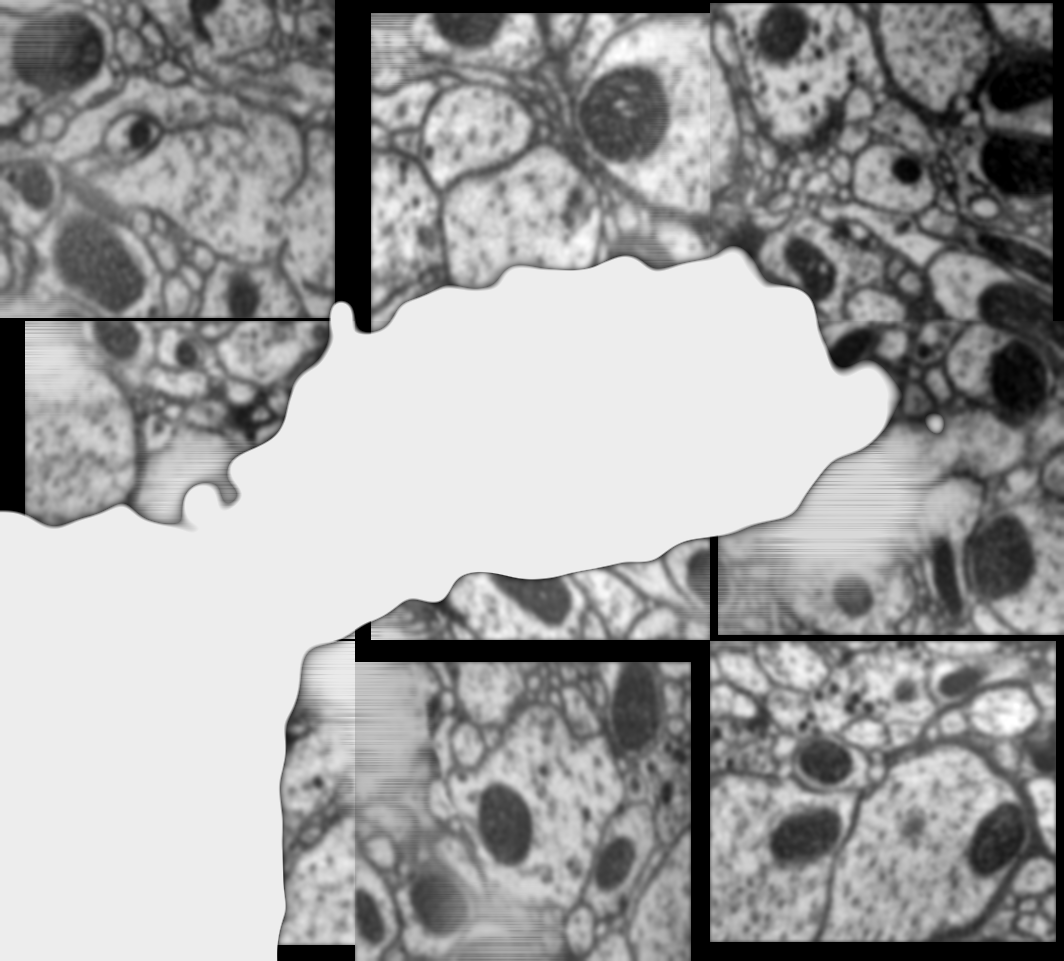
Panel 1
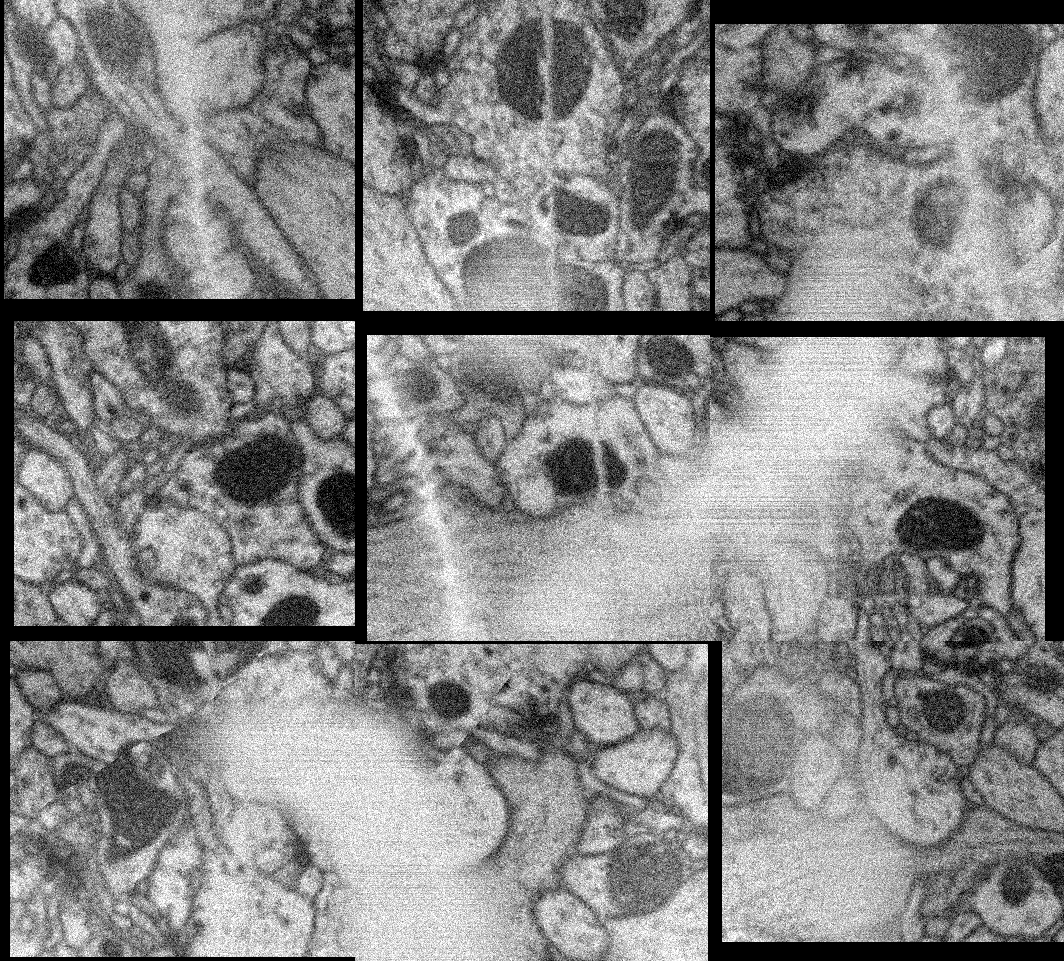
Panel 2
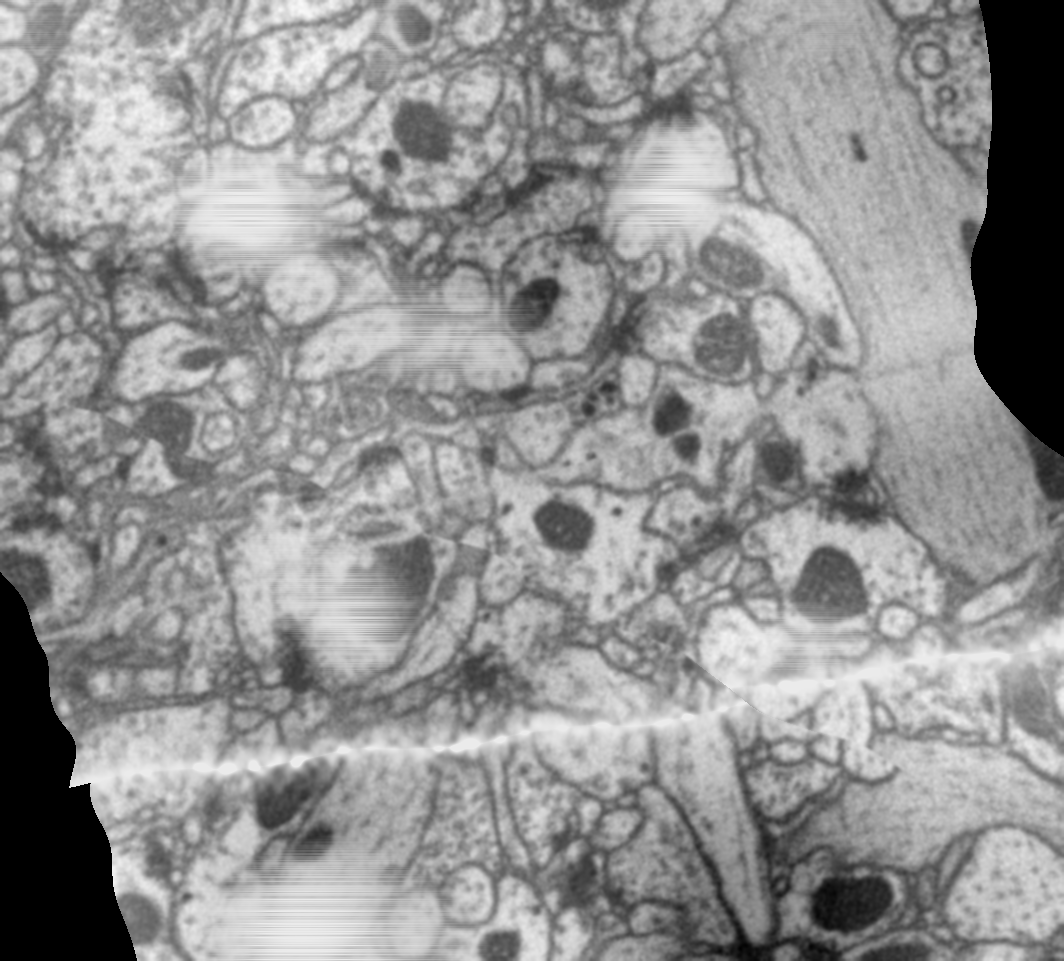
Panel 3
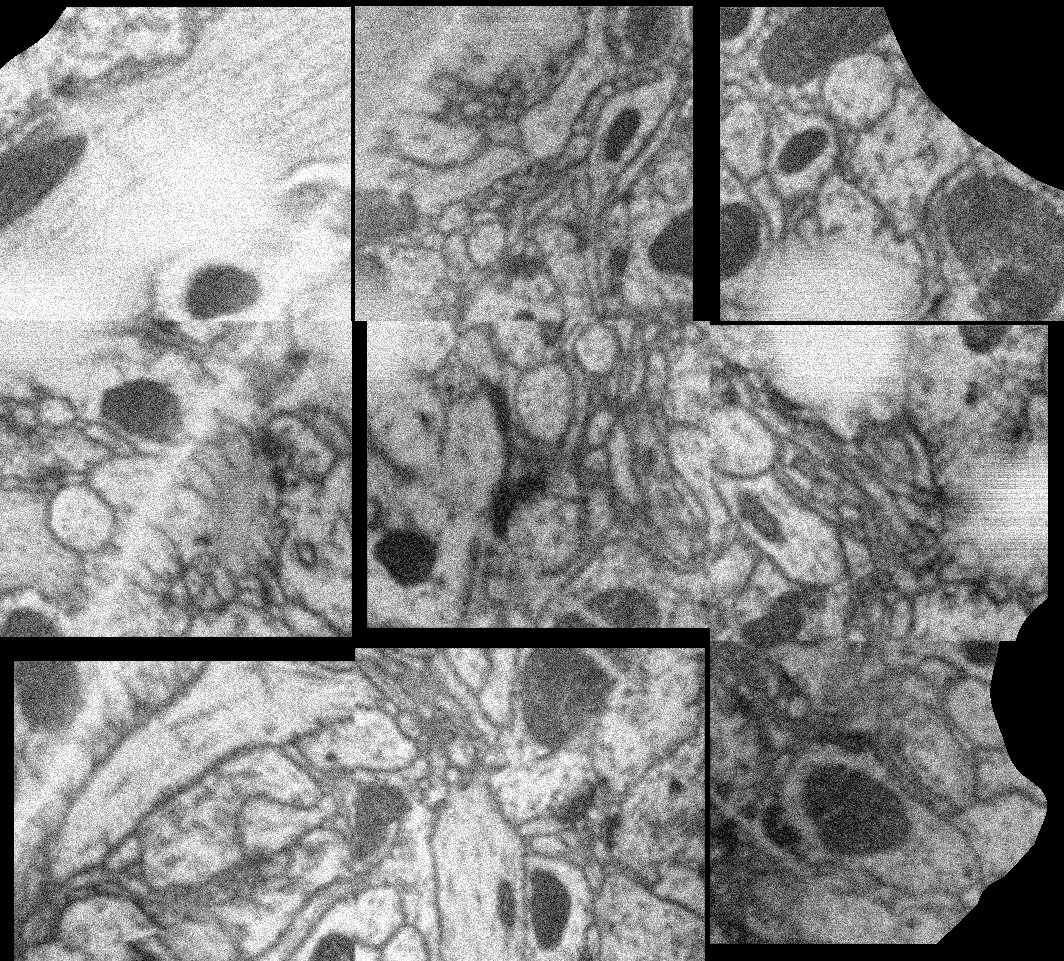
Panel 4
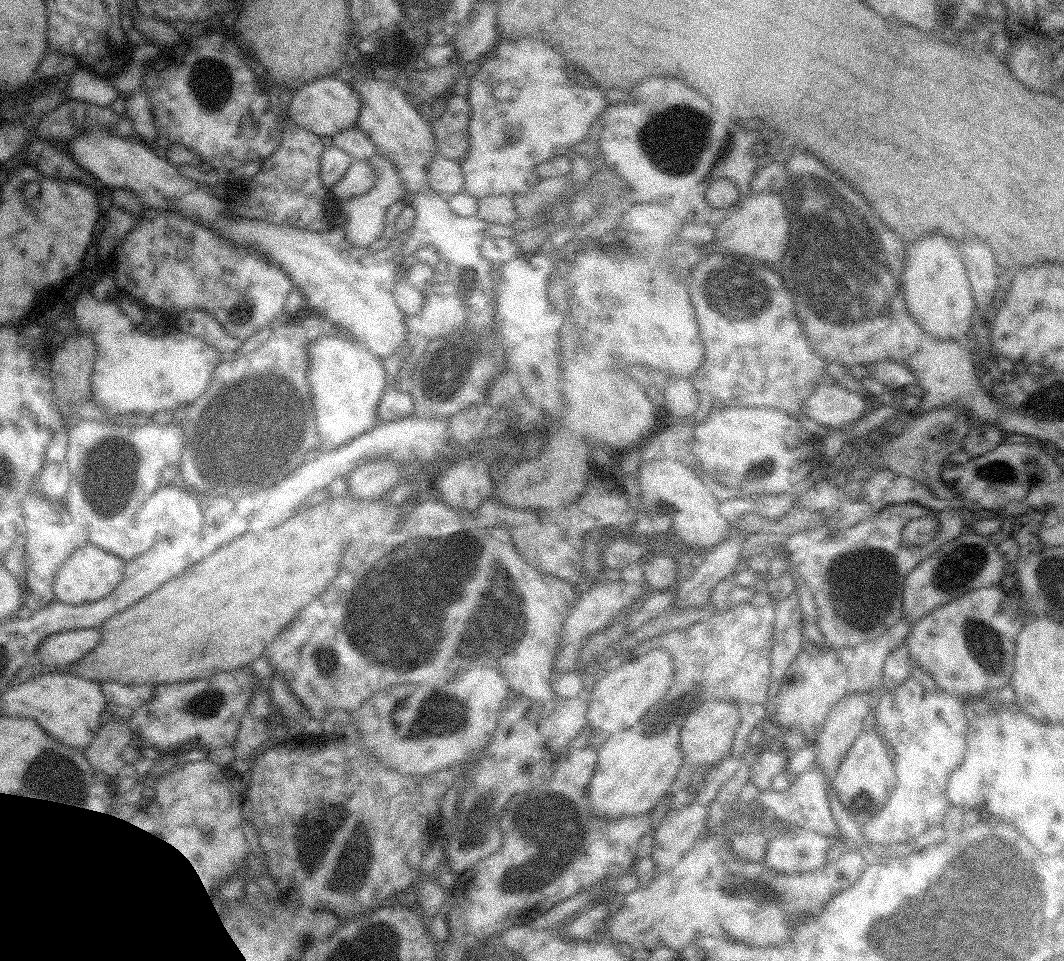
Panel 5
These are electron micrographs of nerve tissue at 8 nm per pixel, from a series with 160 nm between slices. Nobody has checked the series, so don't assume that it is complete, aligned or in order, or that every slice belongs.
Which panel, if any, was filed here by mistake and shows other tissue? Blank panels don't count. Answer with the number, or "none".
1

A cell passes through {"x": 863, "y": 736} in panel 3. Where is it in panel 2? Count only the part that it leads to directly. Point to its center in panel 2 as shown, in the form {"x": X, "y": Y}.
{"x": 603, "y": 715}

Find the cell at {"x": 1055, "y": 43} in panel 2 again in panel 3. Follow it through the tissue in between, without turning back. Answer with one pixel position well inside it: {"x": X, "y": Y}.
{"x": 604, "y": 749}

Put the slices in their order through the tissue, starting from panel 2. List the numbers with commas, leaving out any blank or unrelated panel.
2, 5, 4, 3

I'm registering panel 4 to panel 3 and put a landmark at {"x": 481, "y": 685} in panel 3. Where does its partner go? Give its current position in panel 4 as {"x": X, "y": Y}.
{"x": 448, "y": 733}

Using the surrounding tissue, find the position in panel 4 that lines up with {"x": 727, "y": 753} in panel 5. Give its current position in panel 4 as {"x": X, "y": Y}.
{"x": 780, "y": 425}

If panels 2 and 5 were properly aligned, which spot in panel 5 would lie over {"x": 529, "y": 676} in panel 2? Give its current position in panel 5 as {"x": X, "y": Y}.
{"x": 246, "y": 96}

